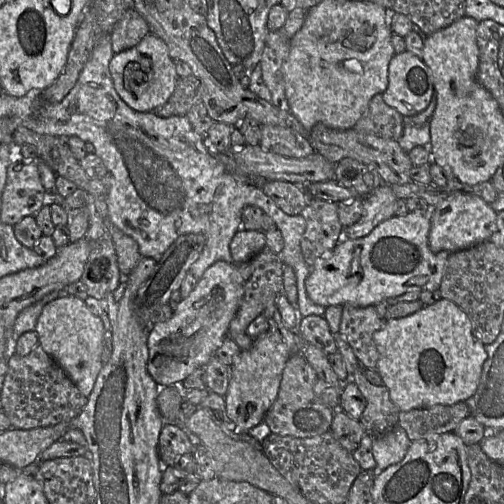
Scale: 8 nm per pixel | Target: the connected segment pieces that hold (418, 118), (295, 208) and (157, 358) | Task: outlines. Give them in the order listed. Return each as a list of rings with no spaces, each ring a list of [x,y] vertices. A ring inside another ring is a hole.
[[[434,93],[430,104],[424,111],[414,116],[403,116],[403,134],[398,144],[406,153],[417,146],[430,147],[430,123],[436,104],[437,95]]]
[[[267,181],[262,190],[281,210],[291,216],[300,215],[311,200],[304,187],[287,181]]]
[[[217,261],[204,272],[190,295],[178,304],[172,318],[149,326],[147,371],[159,387],[180,386],[194,370],[204,368],[215,357],[215,352],[228,336],[230,323],[239,309],[244,284],[238,265]]]

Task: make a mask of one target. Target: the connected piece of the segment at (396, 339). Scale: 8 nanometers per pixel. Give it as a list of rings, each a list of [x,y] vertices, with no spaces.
[[[443,298],[404,318],[385,320],[373,340],[379,352],[377,370],[400,411],[466,401],[477,391],[488,357],[467,314]]]

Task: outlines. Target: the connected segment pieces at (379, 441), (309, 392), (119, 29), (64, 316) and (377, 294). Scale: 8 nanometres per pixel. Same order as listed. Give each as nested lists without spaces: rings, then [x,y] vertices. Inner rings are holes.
[[[399,425],[373,438],[372,449],[377,463],[376,468],[379,468],[378,473],[402,461],[412,443],[406,431]]]
[[[295,354],[289,358],[282,373],[277,398],[264,418],[273,434],[309,438],[330,430],[335,412],[315,396],[313,388],[317,380],[316,371],[303,355]]]
[[[128,8],[111,32],[112,50],[115,54],[128,50],[149,33],[146,20],[136,10]]]
[[[67,294],[45,305],[37,320],[35,332],[44,351],[88,398],[104,365],[101,360],[105,332],[102,320],[90,311],[84,300]]]
[[[409,212],[405,216],[394,216],[380,223],[368,236],[359,239],[341,239],[335,248],[322,257],[311,268],[305,286],[309,298],[316,304],[328,307],[352,305],[375,306],[382,300],[400,296],[410,291],[436,291],[442,283],[450,255],[449,251],[434,253],[430,250],[428,237],[431,228],[430,214]],[[426,277],[424,285],[415,286],[413,281]]]

